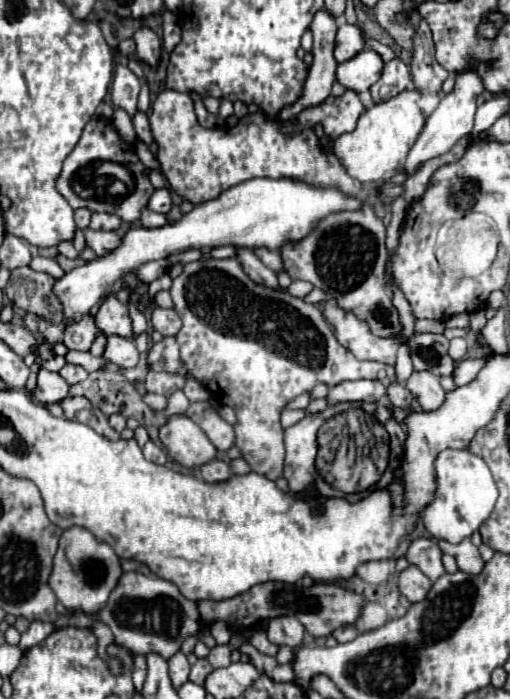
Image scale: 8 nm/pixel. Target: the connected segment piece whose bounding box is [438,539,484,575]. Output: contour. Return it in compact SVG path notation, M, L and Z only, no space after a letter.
M464 539L464 541L456 543L456 545L452 545L452 543L448 543L448 541L438 541L438 547L440 547L444 553L448 553L448 555L452 555L452 557L456 559L460 571L470 573L470 575L482 571L484 561L482 561L478 549L472 545L470 539Z

